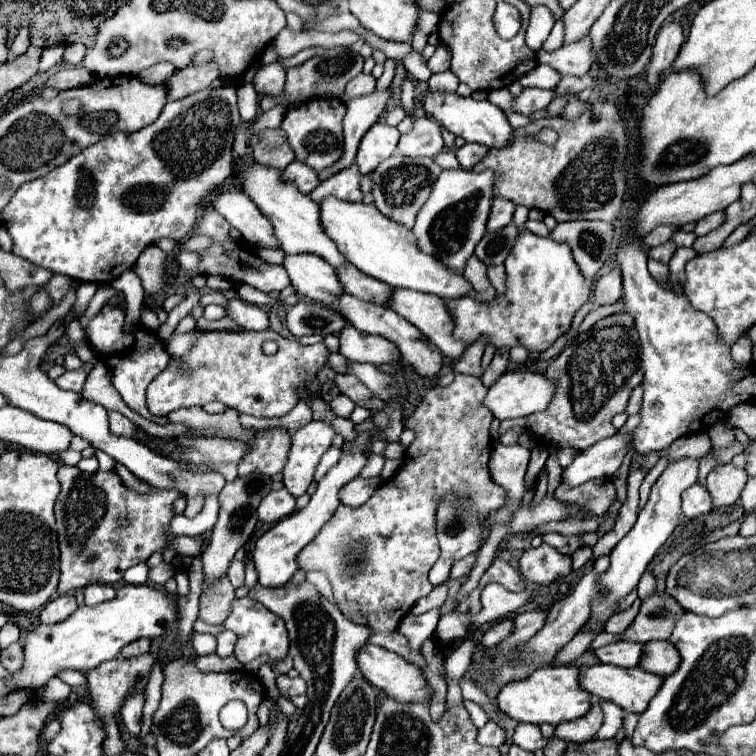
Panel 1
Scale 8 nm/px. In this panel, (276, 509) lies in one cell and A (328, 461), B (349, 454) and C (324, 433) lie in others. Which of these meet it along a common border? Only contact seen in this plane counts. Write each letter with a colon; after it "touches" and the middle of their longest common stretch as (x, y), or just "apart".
A: apart
B: touches (284, 517)
C: touches (289, 493)

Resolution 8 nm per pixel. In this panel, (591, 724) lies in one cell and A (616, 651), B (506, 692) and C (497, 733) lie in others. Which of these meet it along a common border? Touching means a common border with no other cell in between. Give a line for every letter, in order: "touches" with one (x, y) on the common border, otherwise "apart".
A: apart
B: touches (578, 717)
C: apart

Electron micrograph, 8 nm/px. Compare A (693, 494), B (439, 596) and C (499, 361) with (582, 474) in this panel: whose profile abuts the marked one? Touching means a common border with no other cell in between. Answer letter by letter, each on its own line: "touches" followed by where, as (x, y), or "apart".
A: apart
B: apart
C: apart

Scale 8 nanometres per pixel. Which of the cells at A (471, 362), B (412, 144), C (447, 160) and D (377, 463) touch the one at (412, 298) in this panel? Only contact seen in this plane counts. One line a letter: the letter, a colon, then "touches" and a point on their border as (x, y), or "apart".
A: touches (462, 354)
B: apart
C: apart
D: apart

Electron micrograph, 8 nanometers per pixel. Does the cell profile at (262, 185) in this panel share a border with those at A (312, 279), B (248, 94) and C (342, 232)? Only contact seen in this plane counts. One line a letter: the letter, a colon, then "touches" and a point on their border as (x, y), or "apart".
A: touches (315, 254)
B: apart
C: touches (331, 237)

